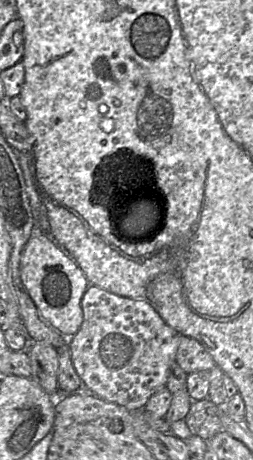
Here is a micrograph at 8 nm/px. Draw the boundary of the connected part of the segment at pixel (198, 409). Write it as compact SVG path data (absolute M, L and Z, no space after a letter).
M208 398L191 402L184 419L192 435L208 441L222 430L221 408Z

